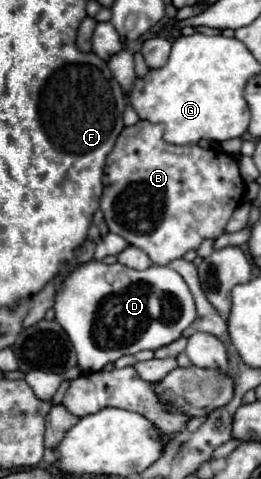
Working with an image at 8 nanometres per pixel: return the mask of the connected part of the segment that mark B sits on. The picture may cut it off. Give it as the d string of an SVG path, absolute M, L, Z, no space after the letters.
M139 120L137 124L123 128L113 152L107 156L103 170L101 210L111 232L145 250L153 264L169 264L171 260L185 256L185 252L197 250L205 238L221 236L233 210L239 206L243 192L245 182L233 156L221 150L201 148L197 144L173 146L163 140L161 126L149 120Z

